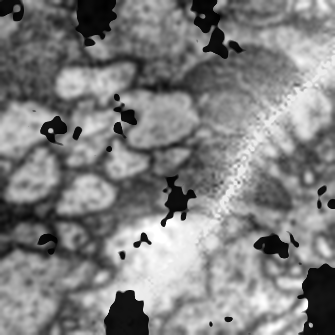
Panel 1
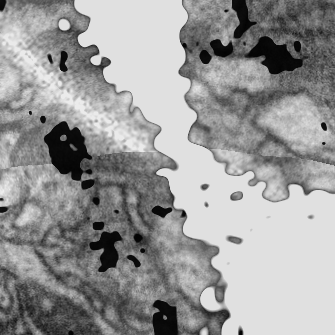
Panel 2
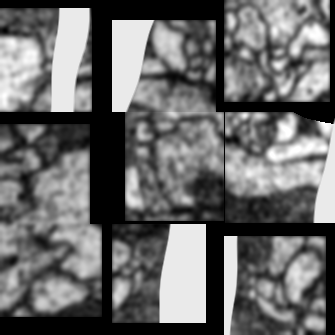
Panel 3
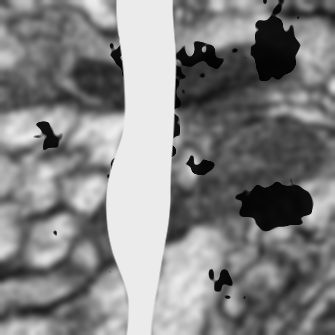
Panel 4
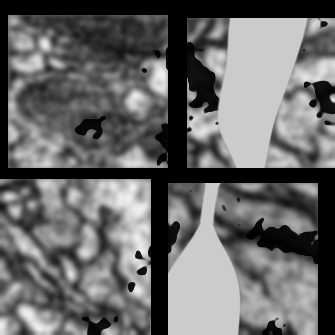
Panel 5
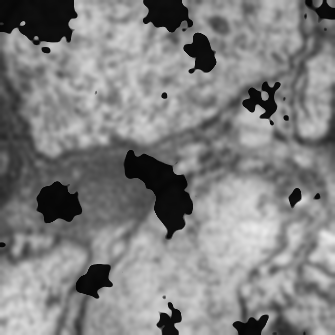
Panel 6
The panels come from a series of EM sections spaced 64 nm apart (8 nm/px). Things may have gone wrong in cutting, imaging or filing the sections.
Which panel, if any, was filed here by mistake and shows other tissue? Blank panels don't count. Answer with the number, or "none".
6

